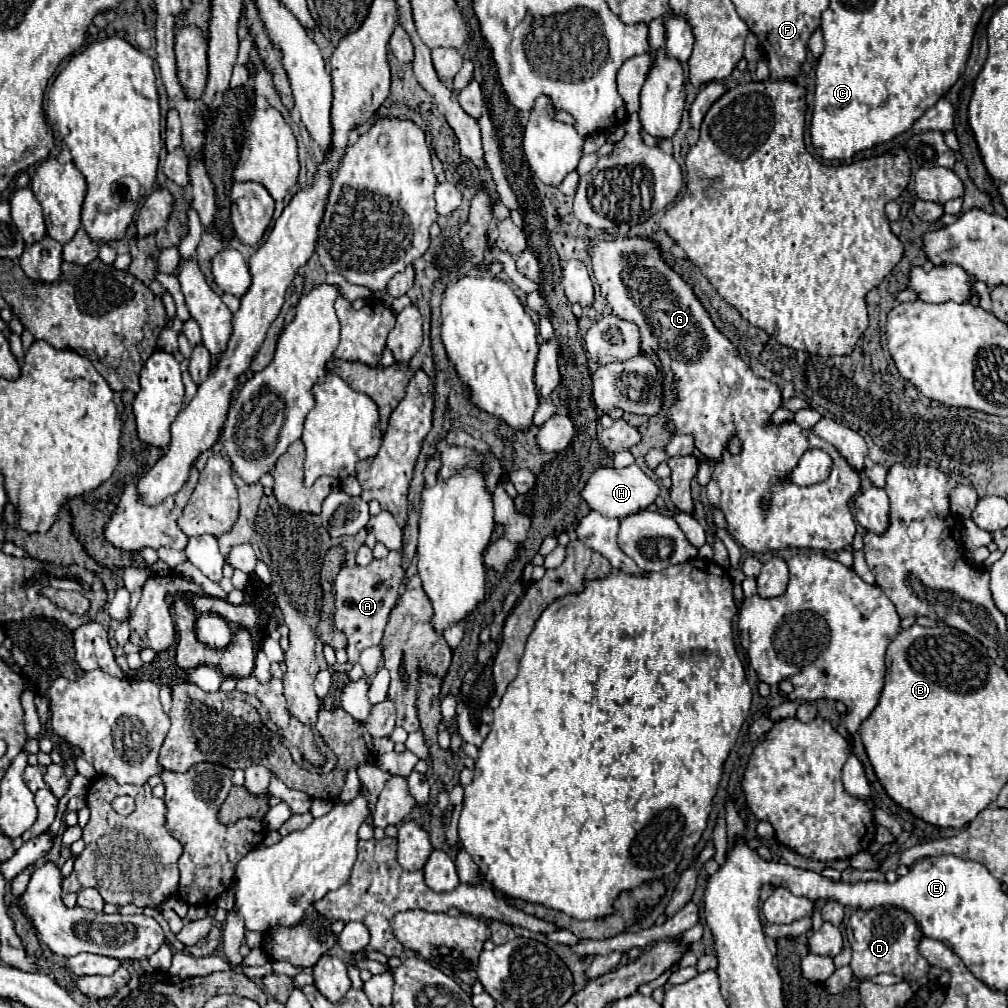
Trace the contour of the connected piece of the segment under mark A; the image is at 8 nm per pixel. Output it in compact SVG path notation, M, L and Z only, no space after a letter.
M390 551L386 559L372 559L370 565L360 567L342 567L334 581L334 595L336 595L336 613L334 625L346 635L348 645L348 663L358 663L360 653L366 647L378 645L382 641L384 627L388 623L388 613L392 605L398 601L400 591L406 585L406 571L402 569L402 553Z

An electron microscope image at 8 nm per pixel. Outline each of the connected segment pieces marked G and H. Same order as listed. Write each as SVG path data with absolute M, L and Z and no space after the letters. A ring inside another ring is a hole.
M640 237L600 241L598 245L590 247L590 255L592 255L594 275L612 311L620 319L634 321L642 333L642 343L652 347L658 359L662 363L668 363L674 375L678 377L676 381L678 401L670 407L668 419L670 423L676 425L678 433L694 435L696 447L708 459L716 461L714 479L718 479L718 485L722 489L720 509L728 521L728 533L752 553L778 551L784 547L798 547L798 549L810 547L810 549L824 549L824 551L840 551L850 547L852 537L856 533L856 523L848 503L860 491L860 473L854 471L830 443L816 437L810 429L802 429L794 421L764 427L770 415L782 405L782 395L778 385L762 377L756 377L752 373L752 369L740 359L736 347L714 327L706 309L692 293L692 287L664 263L660 249L652 241ZM734 433L742 439L742 453L738 457L732 457L728 453L728 441L734 437ZM812 447L820 447L832 457L834 465L828 479L808 487L780 481L782 475L794 469L804 449L812 449ZM762 497L770 497L772 501L768 511L760 509Z
M628 465L622 469L616 467L596 467L590 475L590 479L586 481L584 489L582 489L582 499L588 503L588 507L592 511L602 513L604 517L616 517L622 519L626 515L638 513L640 509L644 509L646 505L654 503L654 499L658 497L660 487L654 479L650 479L638 465Z

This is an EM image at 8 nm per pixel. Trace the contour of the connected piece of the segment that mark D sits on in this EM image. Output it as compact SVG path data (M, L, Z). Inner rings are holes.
M878 907L870 911L854 911L850 917L850 927L854 933L852 961L850 967L856 979L870 979L878 973L896 973L904 979L920 979L930 971L928 961L918 953L918 939L922 935L918 923L912 915L898 907Z

